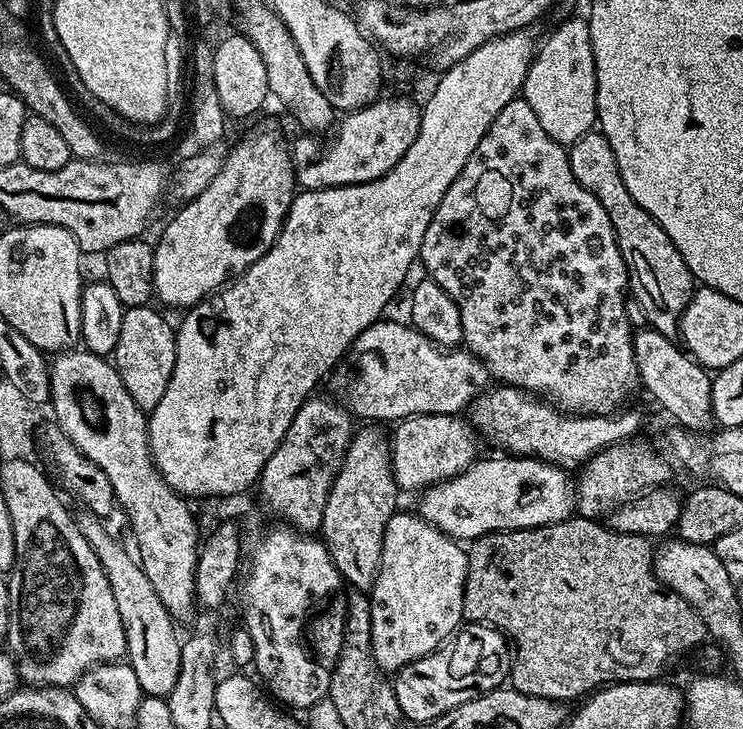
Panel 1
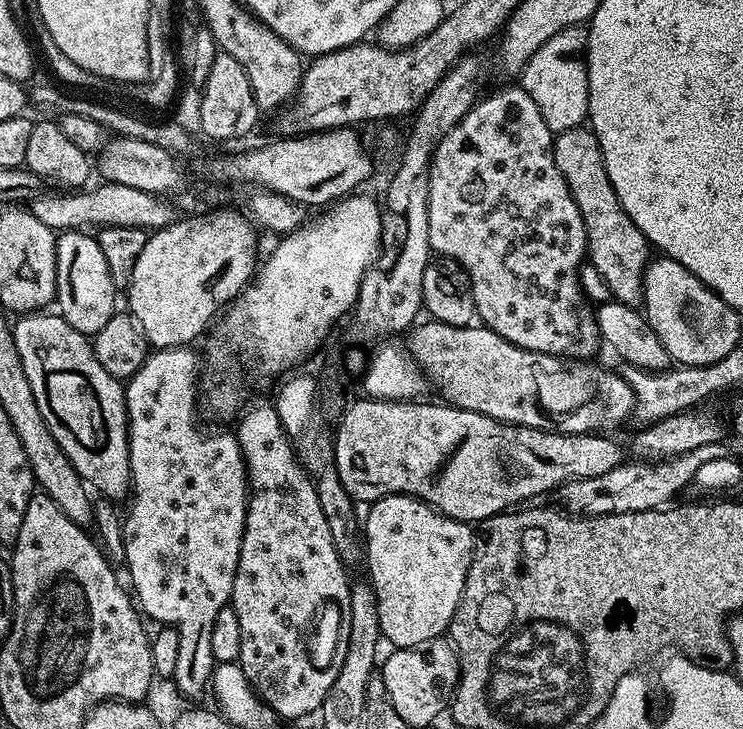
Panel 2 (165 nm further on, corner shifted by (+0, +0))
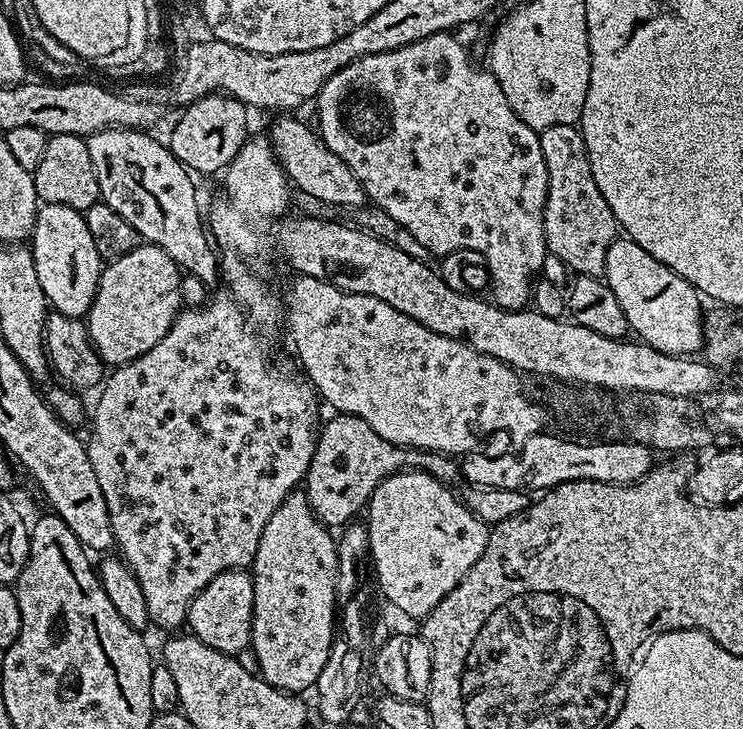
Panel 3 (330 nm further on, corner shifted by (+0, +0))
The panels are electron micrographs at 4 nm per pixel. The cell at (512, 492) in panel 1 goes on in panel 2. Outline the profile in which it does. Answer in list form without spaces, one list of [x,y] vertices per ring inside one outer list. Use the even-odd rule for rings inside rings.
[[[707,444],[698,446],[681,456],[660,458],[655,462],[622,462],[610,474],[598,474],[598,478],[569,480],[558,489],[559,503],[567,511],[578,516],[605,516],[606,514],[626,514],[627,512],[645,512],[669,507],[677,499],[676,495],[684,487],[691,485],[695,472],[700,466],[714,459],[726,456],[725,445]]]

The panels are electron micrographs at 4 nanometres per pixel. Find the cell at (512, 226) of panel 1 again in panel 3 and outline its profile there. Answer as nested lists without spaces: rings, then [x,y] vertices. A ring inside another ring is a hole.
[[[439,32],[430,34],[421,40],[410,42],[401,48],[395,48],[382,54],[370,54],[366,58],[358,58],[350,62],[338,74],[334,74],[322,86],[322,90],[316,96],[316,120],[320,123],[318,135],[324,144],[360,180],[364,187],[367,199],[373,205],[380,207],[394,218],[395,222],[414,234],[414,237],[425,247],[427,252],[436,258],[443,258],[454,250],[478,250],[482,258],[486,258],[486,266],[492,275],[490,281],[491,299],[499,308],[505,308],[511,312],[527,309],[530,297],[533,295],[534,281],[541,275],[540,267],[544,259],[549,259],[548,243],[544,233],[544,207],[546,206],[546,194],[548,193],[548,171],[546,170],[546,158],[542,158],[542,146],[540,145],[540,133],[535,132],[506,102],[506,94],[502,94],[502,86],[493,78],[491,71],[476,72],[468,52],[455,40],[452,32]]]

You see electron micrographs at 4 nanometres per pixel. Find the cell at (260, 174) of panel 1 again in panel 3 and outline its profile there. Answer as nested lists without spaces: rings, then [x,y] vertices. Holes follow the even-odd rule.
[[[141,243],[130,254],[111,261],[100,273],[96,300],[86,323],[96,353],[108,366],[129,364],[158,346],[181,311],[182,270],[156,244]]]

